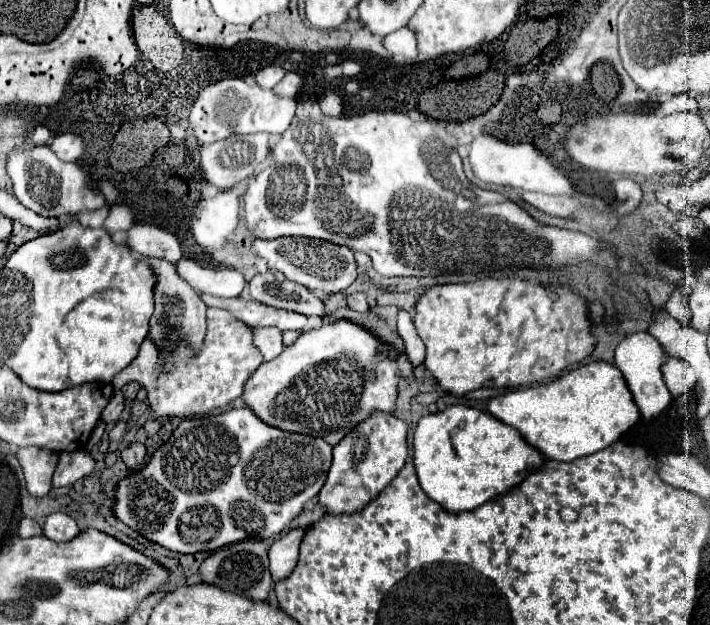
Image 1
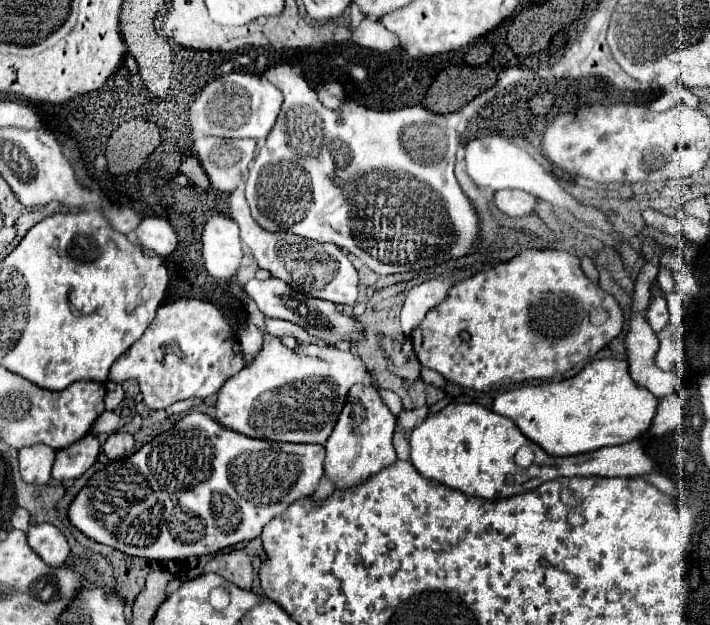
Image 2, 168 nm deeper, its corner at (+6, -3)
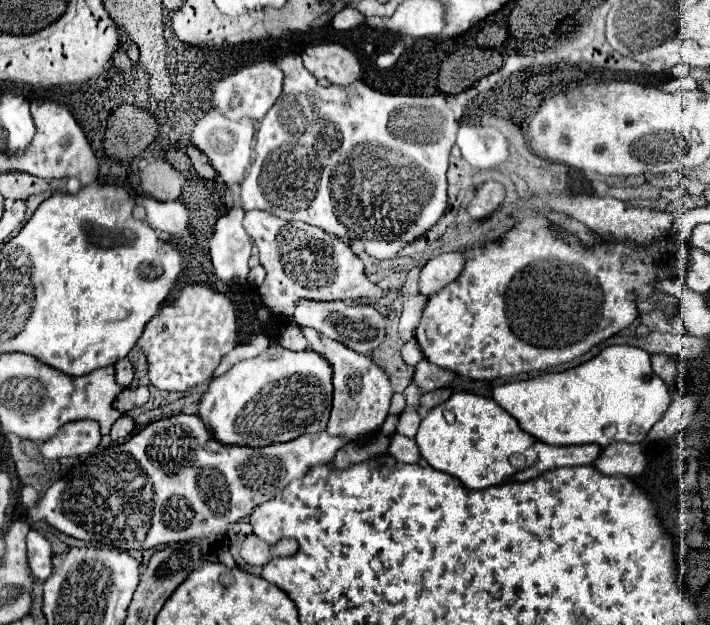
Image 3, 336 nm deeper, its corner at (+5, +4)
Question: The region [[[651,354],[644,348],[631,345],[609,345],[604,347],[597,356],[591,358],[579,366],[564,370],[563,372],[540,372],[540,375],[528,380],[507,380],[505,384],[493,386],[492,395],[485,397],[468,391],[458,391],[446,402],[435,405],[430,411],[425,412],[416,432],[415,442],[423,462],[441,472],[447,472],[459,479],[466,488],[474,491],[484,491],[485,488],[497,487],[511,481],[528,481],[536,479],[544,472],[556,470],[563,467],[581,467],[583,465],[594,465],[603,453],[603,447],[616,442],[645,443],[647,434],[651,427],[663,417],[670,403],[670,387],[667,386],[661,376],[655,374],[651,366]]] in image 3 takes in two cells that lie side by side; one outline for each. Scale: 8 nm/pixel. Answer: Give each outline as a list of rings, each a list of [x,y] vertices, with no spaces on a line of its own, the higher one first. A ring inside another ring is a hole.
[[[609,345],[604,347],[603,350],[601,350],[597,356],[591,358],[591,360],[583,362],[583,364],[579,364],[579,366],[575,366],[569,370],[567,369],[563,372],[540,372],[540,375],[537,377],[529,378],[528,380],[514,381],[511,379],[507,380],[502,386],[493,386],[491,397],[499,406],[502,406],[505,411],[509,412],[510,416],[513,416],[513,418],[517,420],[519,427],[521,427],[524,432],[529,433],[530,436],[533,436],[533,438],[537,440],[541,440],[541,442],[545,442],[545,444],[552,444],[554,446],[598,444],[604,447],[616,442],[645,443],[649,430],[663,417],[670,403],[671,388],[667,386],[661,376],[655,374],[651,362],[651,354],[645,351],[644,348],[633,345]]]
[[[458,391],[446,402],[425,412],[415,442],[423,462],[459,479],[466,488],[484,491],[511,481],[536,479],[544,472],[563,467],[594,465],[603,453],[598,444],[554,446],[530,436],[509,412],[490,396]]]

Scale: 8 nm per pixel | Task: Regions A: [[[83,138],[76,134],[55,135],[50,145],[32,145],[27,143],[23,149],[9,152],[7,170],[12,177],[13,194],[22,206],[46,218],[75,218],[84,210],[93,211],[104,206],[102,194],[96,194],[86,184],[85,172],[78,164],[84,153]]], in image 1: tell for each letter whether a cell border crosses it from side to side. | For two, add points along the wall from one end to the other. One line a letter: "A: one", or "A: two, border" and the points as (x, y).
A: two, border (49, 145), (51, 151), (60, 159), (73, 162)

